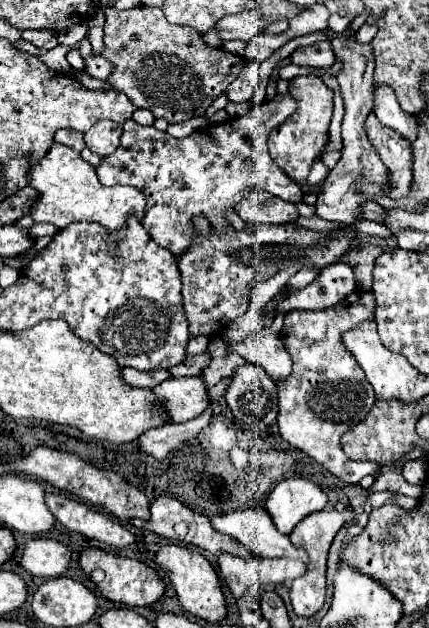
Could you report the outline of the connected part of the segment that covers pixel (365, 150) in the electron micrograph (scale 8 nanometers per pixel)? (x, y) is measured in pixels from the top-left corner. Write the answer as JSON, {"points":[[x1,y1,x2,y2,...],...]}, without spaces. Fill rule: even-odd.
{"points":[[333,38,331,42,337,60,341,62,341,70,337,81,341,86,341,96,345,100,345,118,341,126,343,134,343,152,335,170,331,170,329,178,319,190,315,202,315,216,323,220,335,222,357,222,359,206,365,200,371,200,377,194,385,194,383,186,387,184,387,168,377,156,375,148,369,144,365,134,365,118,373,110,373,73,375,60,371,44,359,44,355,38]]}

